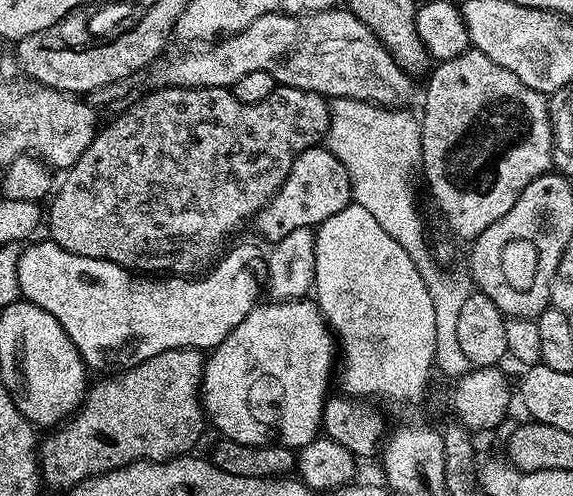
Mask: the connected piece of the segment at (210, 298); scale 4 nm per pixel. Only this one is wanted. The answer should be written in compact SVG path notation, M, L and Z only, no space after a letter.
M50 238L43 239L28 249L25 247L17 261L21 297L58 318L62 330L66 330L70 342L74 342L85 365L92 370L131 368L171 348L217 348L226 334L230 334L230 330L234 330L234 326L238 326L238 322L242 322L242 318L246 318L246 314L250 314L250 310L256 307L261 299L260 291L265 291L268 278L265 249L260 249L256 244L240 244L230 249L207 269L209 272L201 280L192 280L196 278L185 278L180 274L172 274L167 278L137 274L102 258L74 254Z

